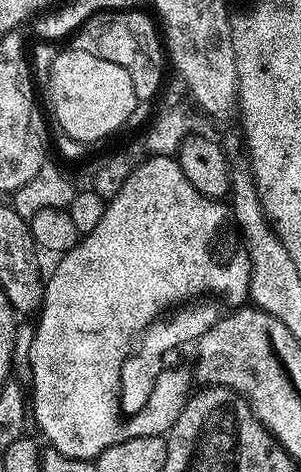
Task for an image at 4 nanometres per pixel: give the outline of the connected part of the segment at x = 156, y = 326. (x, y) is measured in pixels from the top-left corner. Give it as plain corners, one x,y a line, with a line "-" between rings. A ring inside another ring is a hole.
200,298
183,303
169,316
162,316
152,321
143,334
134,353
131,353
120,366
120,411
126,416
143,413
146,402
154,390
158,374
164,370
163,355
186,343
199,341
206,330
213,327
220,317
220,310
210,298

